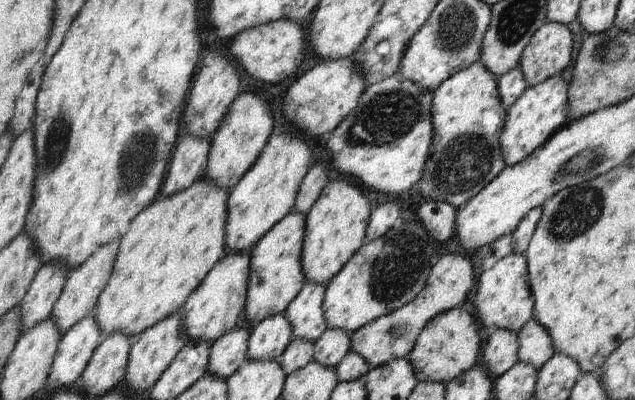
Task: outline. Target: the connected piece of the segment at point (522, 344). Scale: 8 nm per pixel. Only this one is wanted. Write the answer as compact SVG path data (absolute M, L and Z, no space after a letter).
M529 320L517 334L519 362L531 364L539 370L556 354L546 329L542 328L535 320Z

